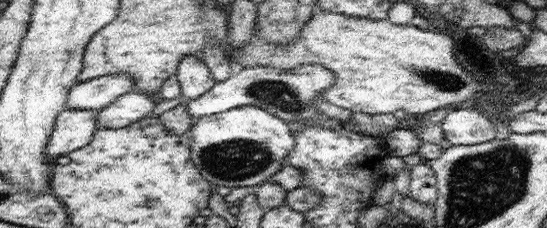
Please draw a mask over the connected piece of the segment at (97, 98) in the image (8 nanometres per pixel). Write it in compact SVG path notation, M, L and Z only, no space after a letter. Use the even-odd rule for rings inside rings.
M111 74L76 83L68 95L66 108L99 111L127 92L135 90L135 80L129 74Z

